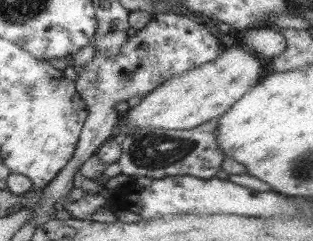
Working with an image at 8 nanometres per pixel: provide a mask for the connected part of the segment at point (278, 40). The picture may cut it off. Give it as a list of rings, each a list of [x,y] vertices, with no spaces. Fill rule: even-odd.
[[[254,27],[240,33],[242,39],[238,44],[262,59],[278,57],[286,49],[285,37],[277,27]]]

